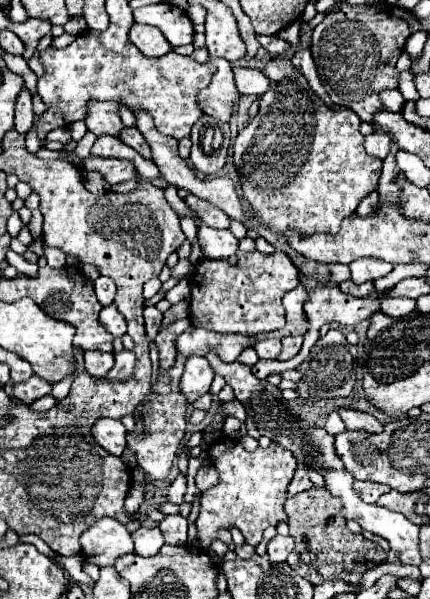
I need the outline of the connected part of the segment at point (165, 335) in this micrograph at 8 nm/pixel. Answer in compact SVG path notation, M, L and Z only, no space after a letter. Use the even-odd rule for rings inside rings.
M180 319L176 323L172 323L168 329L162 329L154 343L156 343L156 349L158 349L158 355L160 355L160 373L168 373L172 367L174 367L174 361L176 361L176 347L174 347L174 339L176 335L184 333L188 327L190 327L190 319Z

